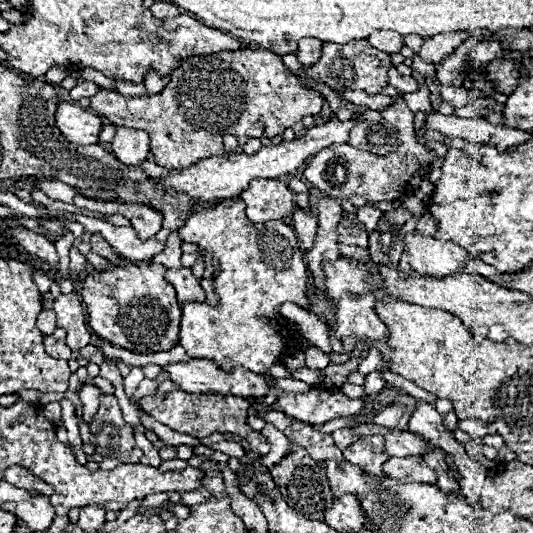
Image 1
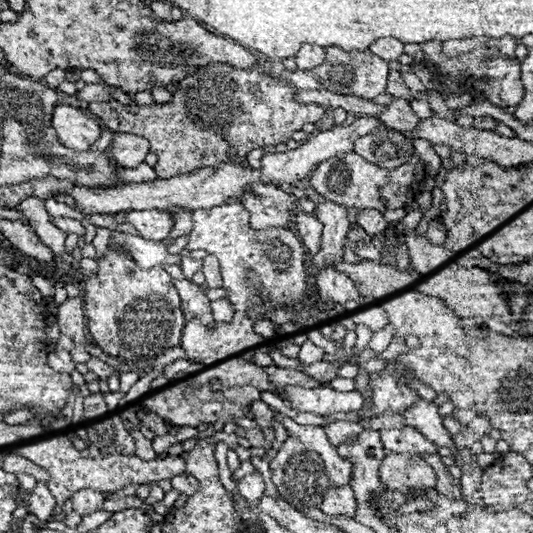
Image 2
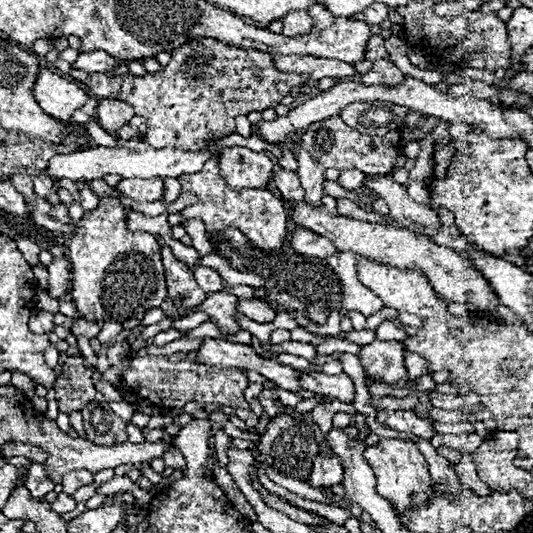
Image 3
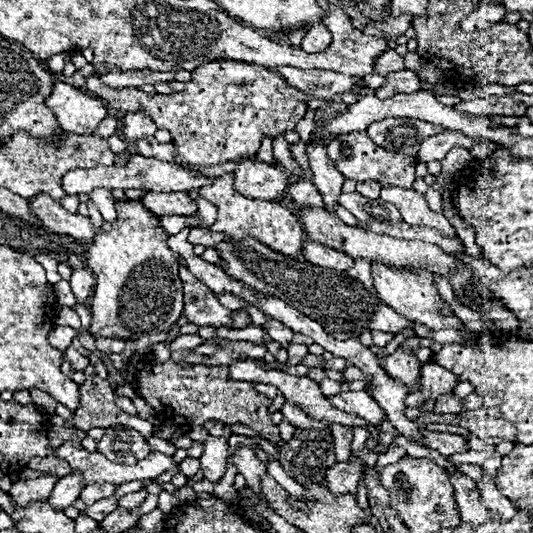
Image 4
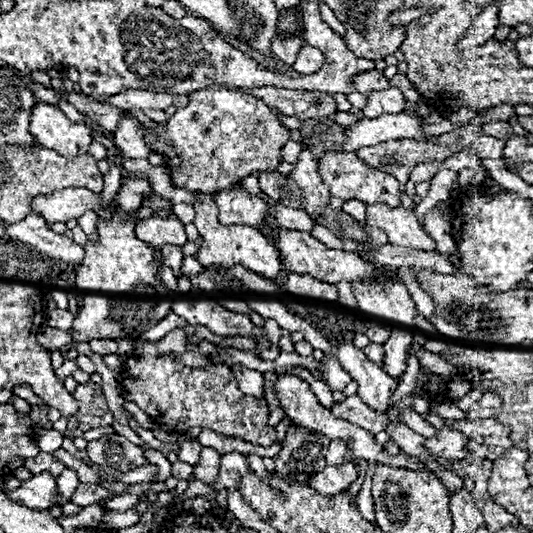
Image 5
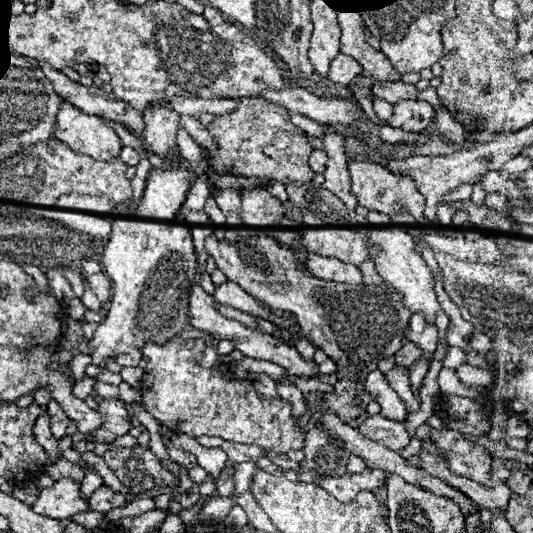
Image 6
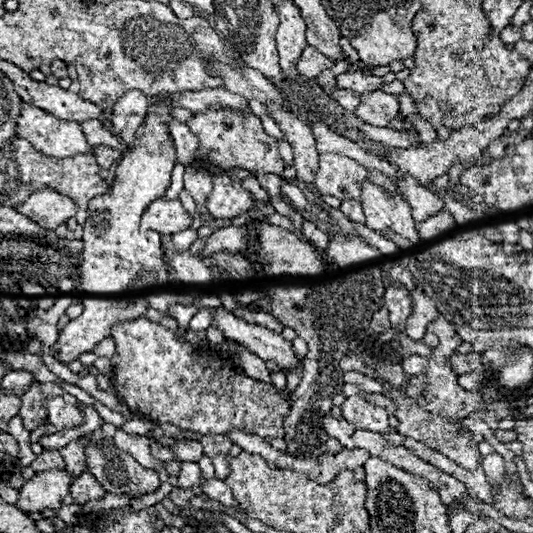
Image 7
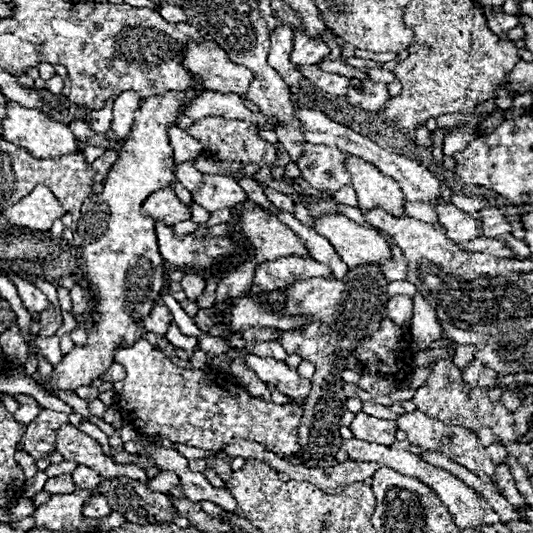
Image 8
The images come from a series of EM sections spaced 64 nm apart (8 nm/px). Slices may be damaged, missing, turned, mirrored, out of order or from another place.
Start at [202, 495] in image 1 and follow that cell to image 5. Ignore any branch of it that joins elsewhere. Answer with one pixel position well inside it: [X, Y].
[181, 470]

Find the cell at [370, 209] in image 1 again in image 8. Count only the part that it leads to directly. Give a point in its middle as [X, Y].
[346, 196]

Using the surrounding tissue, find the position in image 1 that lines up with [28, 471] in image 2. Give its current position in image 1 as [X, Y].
[34, 485]

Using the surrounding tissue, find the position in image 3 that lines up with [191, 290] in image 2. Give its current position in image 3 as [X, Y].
[177, 254]

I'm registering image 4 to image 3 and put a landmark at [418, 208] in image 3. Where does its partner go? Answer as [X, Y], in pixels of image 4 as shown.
[439, 223]

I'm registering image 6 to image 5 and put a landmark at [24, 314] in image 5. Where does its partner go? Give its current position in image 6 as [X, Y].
[48, 322]

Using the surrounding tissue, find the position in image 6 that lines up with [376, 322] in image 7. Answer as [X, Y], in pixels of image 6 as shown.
[403, 341]

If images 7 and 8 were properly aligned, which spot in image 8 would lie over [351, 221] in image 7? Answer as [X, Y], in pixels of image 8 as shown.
[347, 208]

